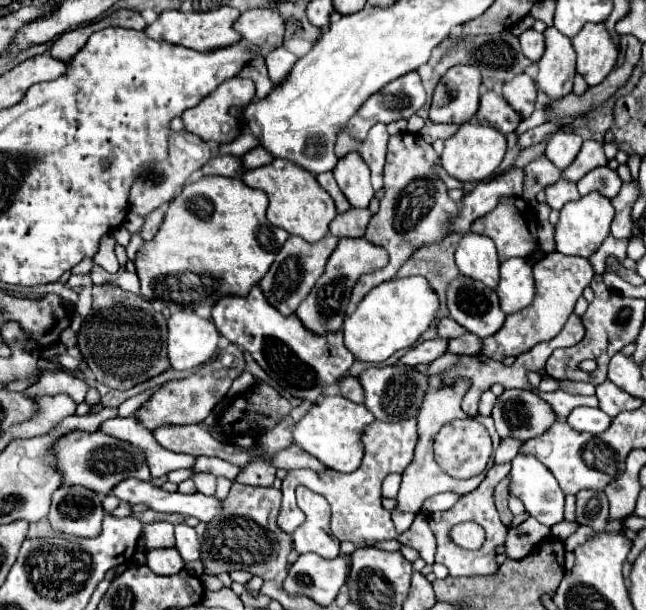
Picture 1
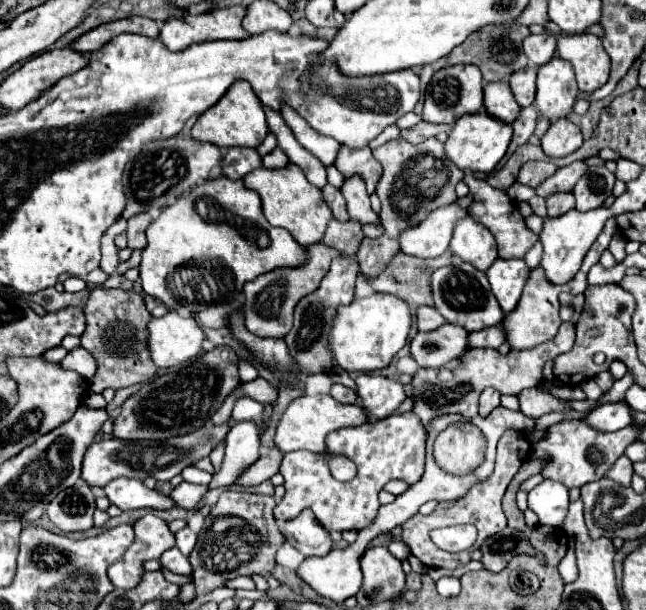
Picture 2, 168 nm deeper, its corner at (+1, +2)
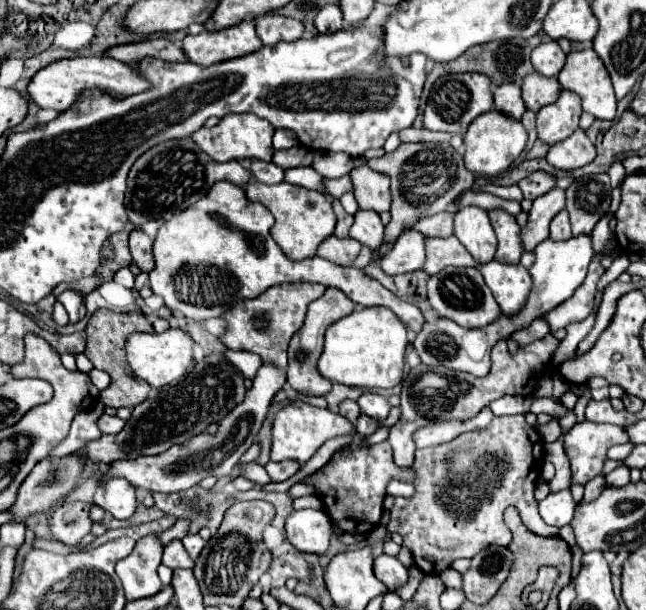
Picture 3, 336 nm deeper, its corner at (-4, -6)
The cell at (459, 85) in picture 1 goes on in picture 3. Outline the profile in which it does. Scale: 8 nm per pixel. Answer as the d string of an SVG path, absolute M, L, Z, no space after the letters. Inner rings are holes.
M450 73L440 77L430 91L424 109L424 127L430 131L446 131L464 135L468 125L482 113L494 107L490 79L482 73Z

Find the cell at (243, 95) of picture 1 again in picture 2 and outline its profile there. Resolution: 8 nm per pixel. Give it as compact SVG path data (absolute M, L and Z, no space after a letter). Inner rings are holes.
M235 81L227 89L225 97L221 97L221 101L217 101L217 105L213 105L205 113L201 113L195 121L195 125L191 127L191 135L197 141L207 141L207 143L213 143L219 147L235 147L235 145L257 147L265 139L267 131L269 129L267 129L261 101L253 93L251 85L247 81Z

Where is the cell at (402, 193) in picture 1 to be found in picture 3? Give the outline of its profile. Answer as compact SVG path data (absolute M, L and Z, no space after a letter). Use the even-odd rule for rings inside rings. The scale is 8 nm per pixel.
M402 143L396 151L386 153L380 159L370 159L368 167L390 177L392 219L386 225L384 241L396 241L406 227L446 211L462 191L474 187L474 175L464 167L462 155L450 143Z

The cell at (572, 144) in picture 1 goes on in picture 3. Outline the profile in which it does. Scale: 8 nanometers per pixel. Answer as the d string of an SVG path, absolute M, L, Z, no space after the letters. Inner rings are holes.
M576 129L570 137L550 147L546 161L562 171L572 171L588 165L596 157L596 149L582 129Z

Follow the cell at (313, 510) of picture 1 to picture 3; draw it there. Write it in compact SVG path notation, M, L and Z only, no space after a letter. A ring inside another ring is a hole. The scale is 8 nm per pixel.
M300 509L292 511L286 519L288 541L306 553L324 553L332 537L332 521L324 511Z

